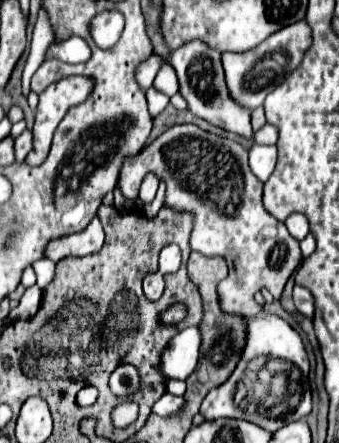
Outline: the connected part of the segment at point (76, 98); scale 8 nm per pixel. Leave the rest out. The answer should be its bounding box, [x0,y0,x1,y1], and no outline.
[27,76,93,166]

